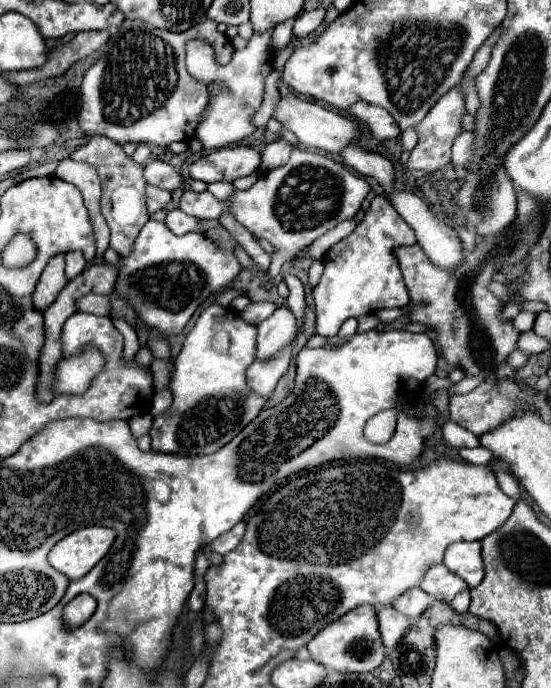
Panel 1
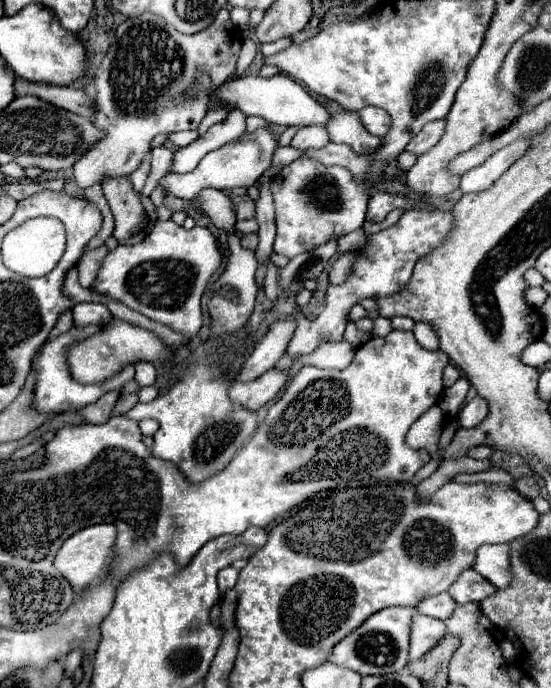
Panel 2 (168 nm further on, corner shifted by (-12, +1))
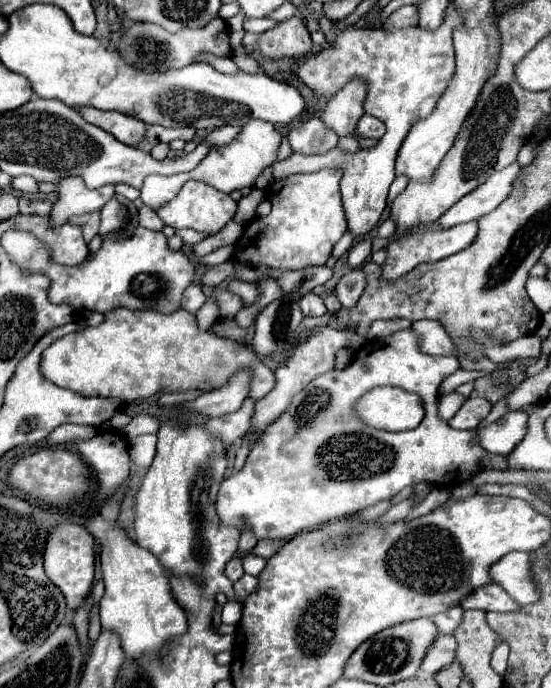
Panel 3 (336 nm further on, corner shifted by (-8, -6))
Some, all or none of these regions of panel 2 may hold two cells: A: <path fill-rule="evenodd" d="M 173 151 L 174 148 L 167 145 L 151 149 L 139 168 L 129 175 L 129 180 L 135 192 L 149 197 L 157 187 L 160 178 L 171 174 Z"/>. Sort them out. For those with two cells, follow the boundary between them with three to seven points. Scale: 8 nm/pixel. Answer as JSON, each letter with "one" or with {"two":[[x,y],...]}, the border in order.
{"A":{"two":[[148,156],[150,169],[141,187],[141,192]]}}

